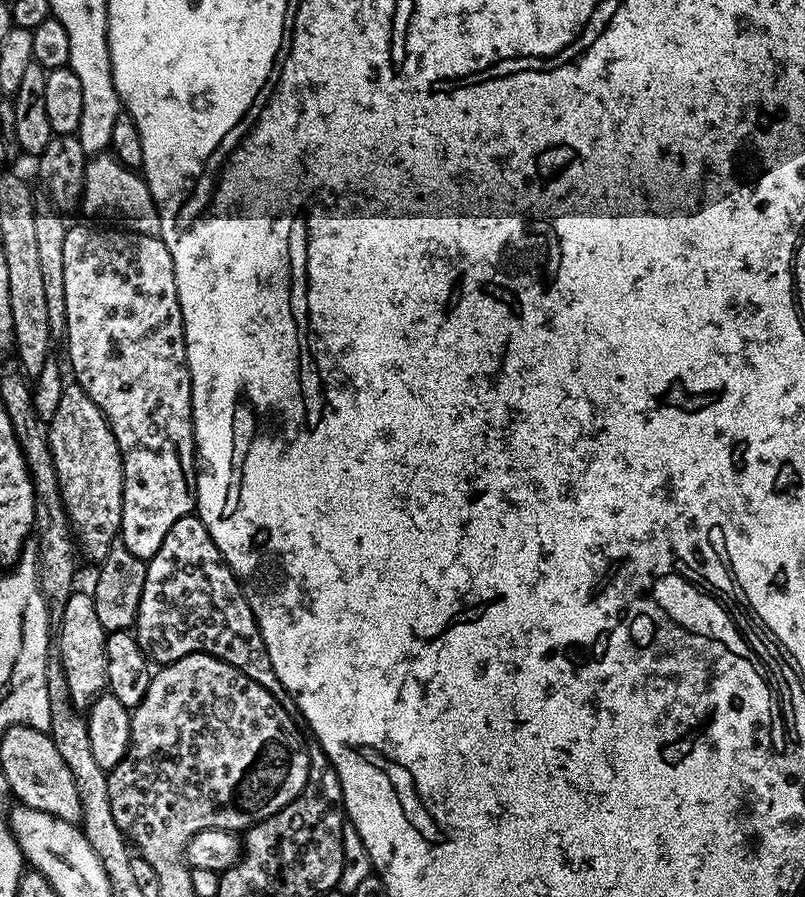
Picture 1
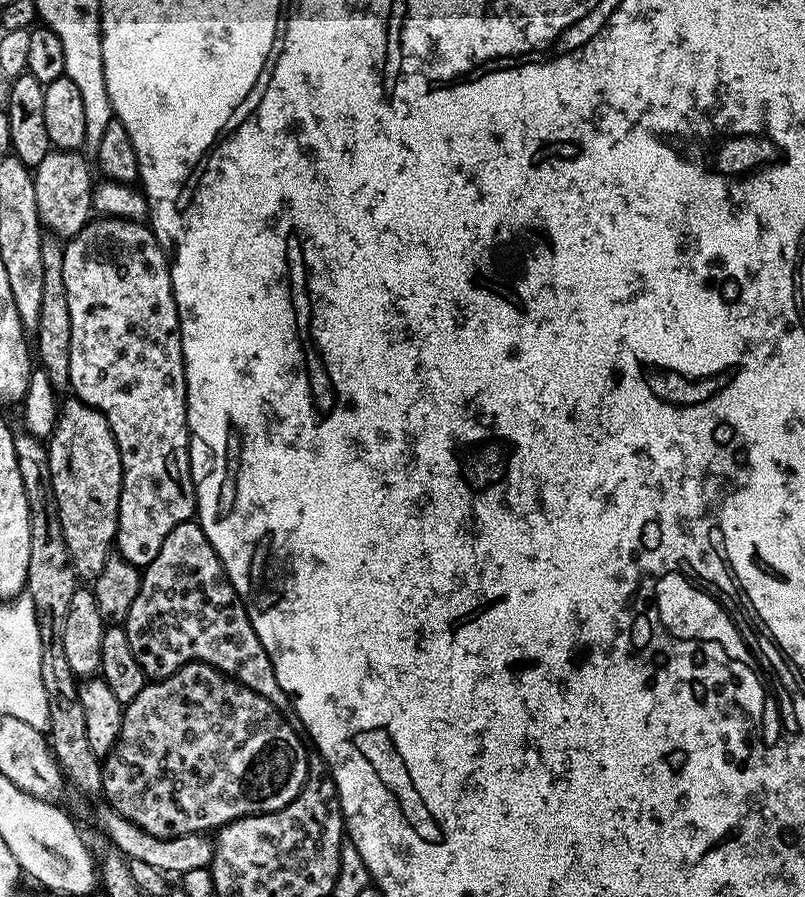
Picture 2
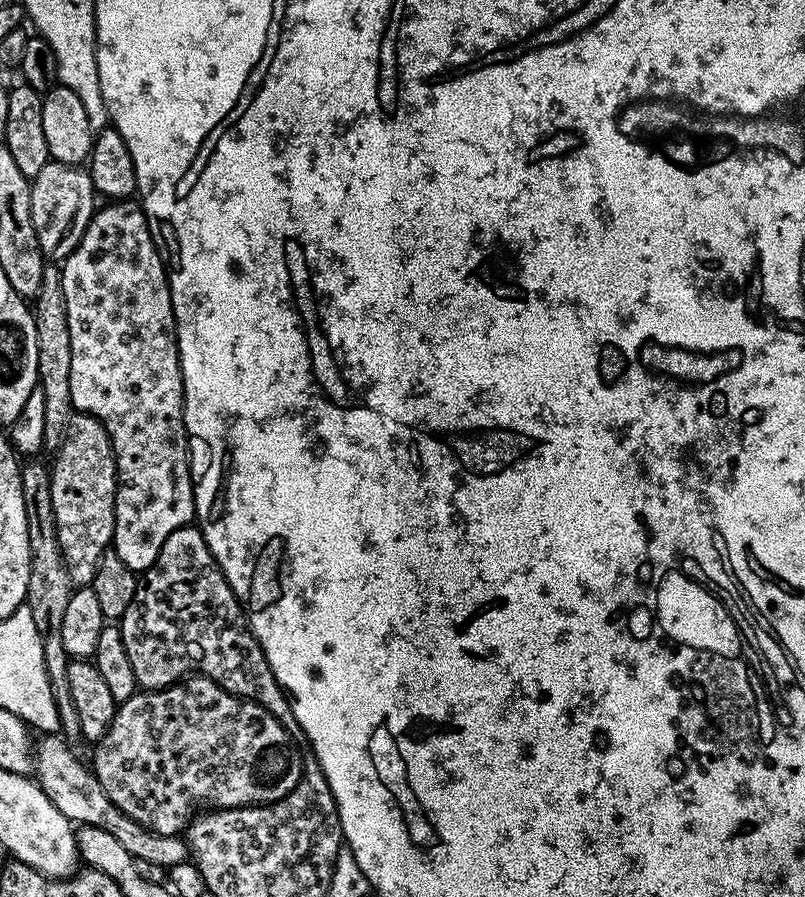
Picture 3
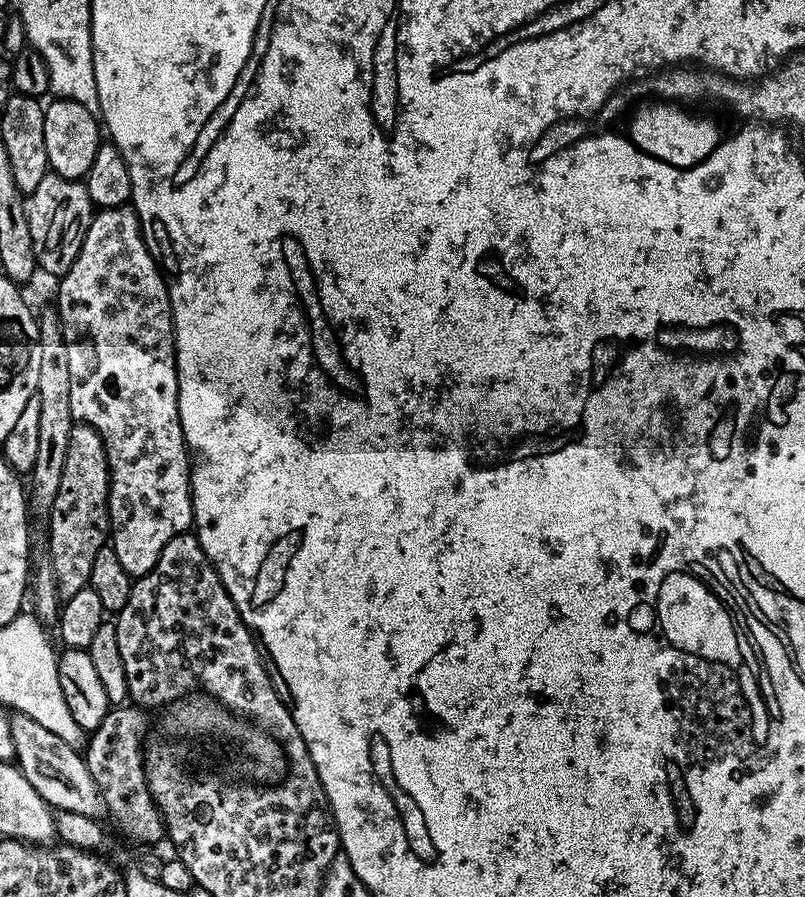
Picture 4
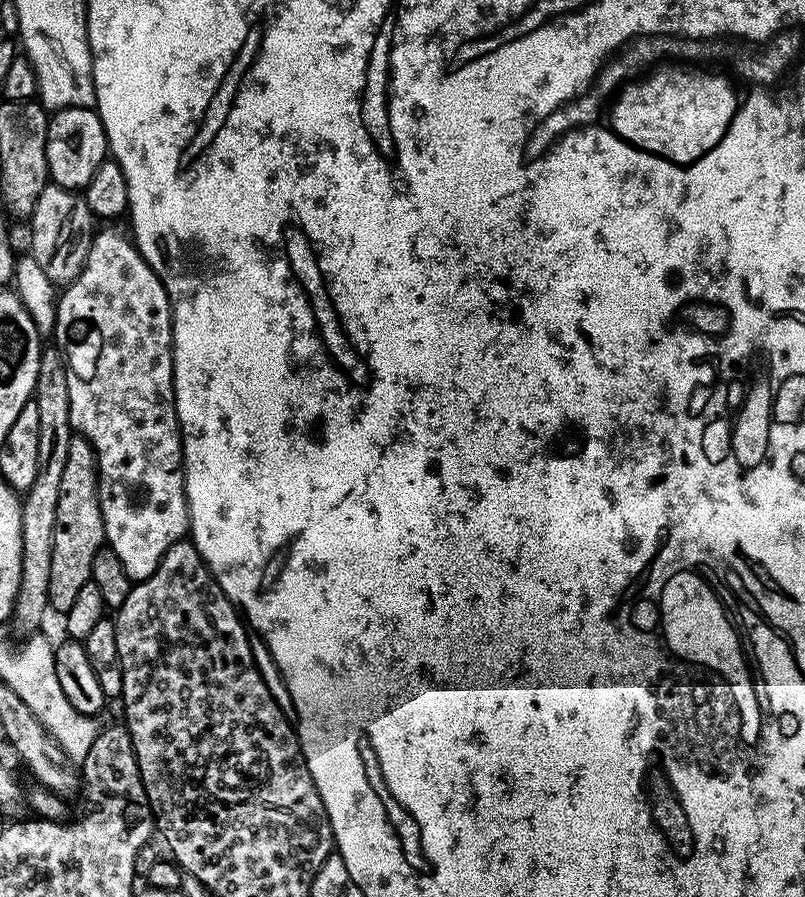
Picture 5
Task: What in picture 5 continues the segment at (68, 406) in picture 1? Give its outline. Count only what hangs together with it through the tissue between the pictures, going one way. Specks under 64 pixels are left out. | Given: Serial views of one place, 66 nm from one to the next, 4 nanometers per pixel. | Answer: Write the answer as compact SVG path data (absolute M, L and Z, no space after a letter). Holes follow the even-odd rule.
M73 434L66 453L66 467L58 489L58 514L54 518L54 550L50 558L48 602L53 613L63 614L74 606L82 586L90 583L94 554L105 547L104 523L96 481L96 455L84 436Z

